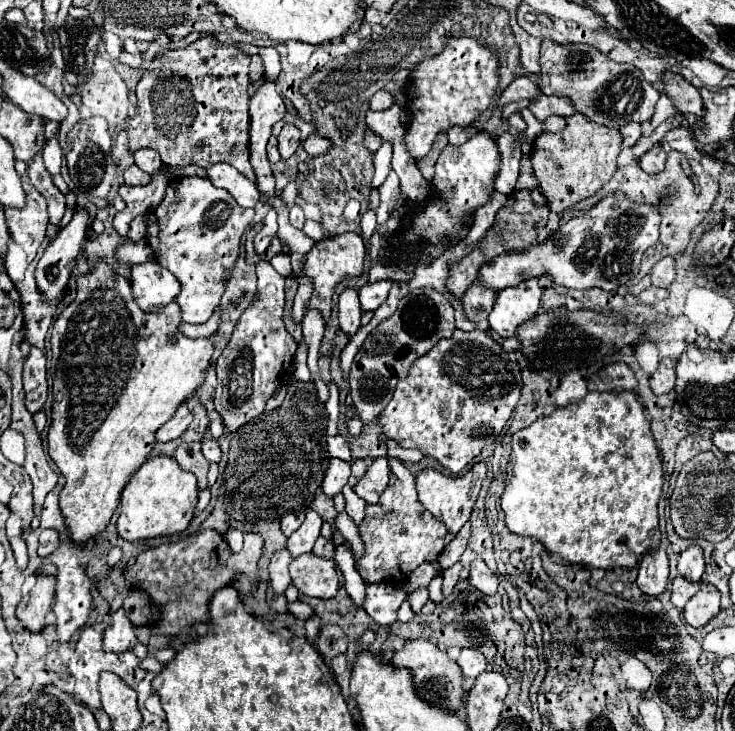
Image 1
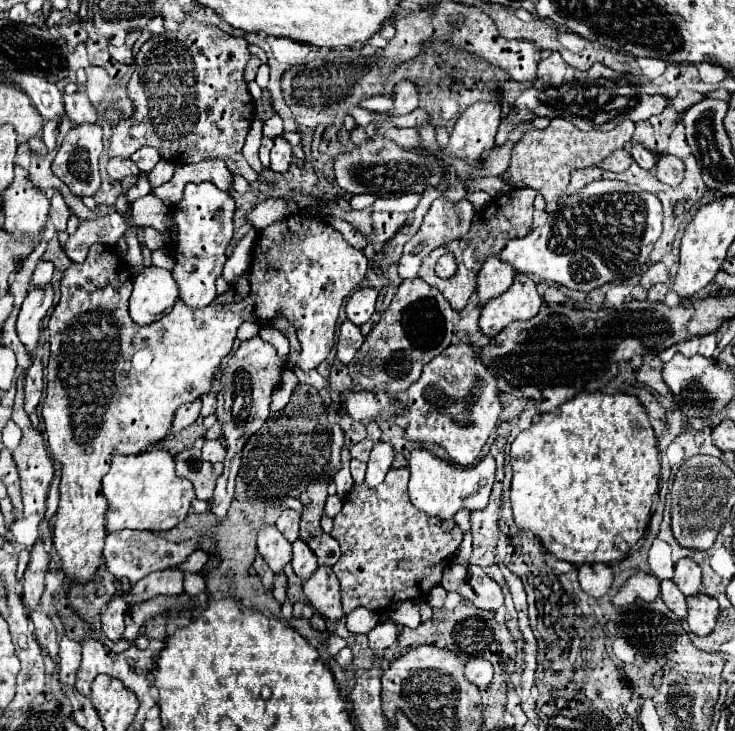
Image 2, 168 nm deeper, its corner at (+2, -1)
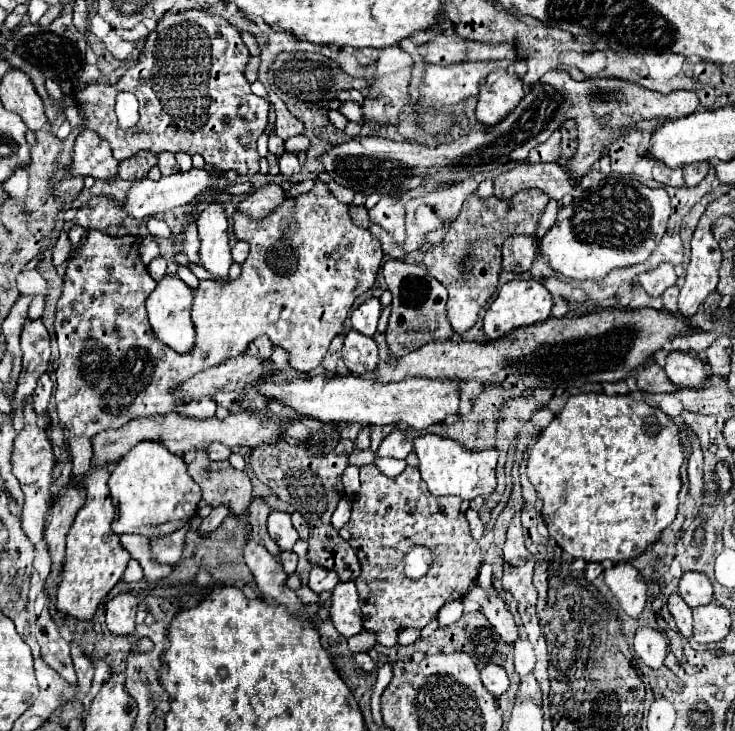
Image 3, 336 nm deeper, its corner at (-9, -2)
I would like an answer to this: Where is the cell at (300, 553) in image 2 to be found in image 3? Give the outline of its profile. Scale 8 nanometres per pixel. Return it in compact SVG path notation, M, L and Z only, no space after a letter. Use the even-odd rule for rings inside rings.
M312 566L310 570L310 580L308 580L308 586L312 592L316 594L322 594L322 592L332 592L338 584L338 576L334 572L328 572L320 566Z

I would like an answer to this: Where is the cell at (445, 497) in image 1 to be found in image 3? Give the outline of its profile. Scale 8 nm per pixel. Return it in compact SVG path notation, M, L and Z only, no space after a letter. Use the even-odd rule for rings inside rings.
M424 434L412 440L414 452L420 460L420 474L422 480L428 484L430 492L436 496L460 496L462 500L472 500L476 496L490 496L496 490L496 462L498 462L498 450L496 448L484 448L480 452L466 450L452 438L442 438L434 434Z

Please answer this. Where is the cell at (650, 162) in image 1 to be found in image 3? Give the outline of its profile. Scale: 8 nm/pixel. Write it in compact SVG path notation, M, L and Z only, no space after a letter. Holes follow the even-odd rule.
M700 162L700 164L688 164L684 166L684 180L686 180L686 186L696 186L704 180L704 176L708 174L710 170L710 164L708 162Z

